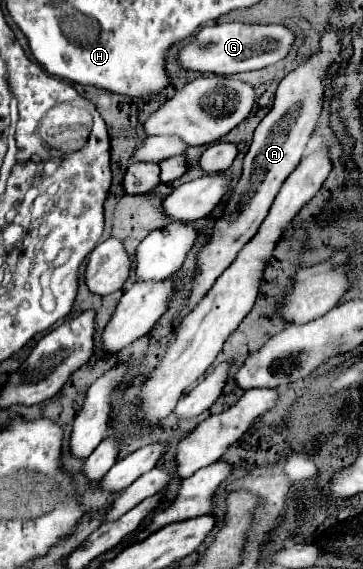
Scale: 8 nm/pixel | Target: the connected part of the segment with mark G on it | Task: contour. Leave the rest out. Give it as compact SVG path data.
M215 24L199 30L189 42L177 52L177 62L183 70L193 70L201 74L233 76L239 72L261 70L269 64L283 60L293 44L295 36L285 26L255 26L255 24Z

